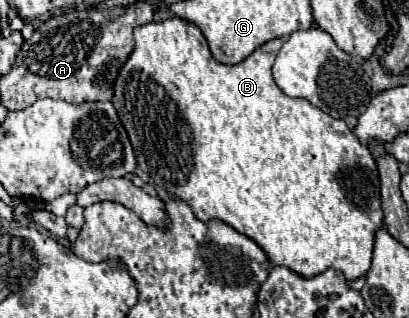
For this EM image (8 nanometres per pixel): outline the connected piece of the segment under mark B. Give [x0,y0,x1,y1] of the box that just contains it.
[111,17,383,281]

